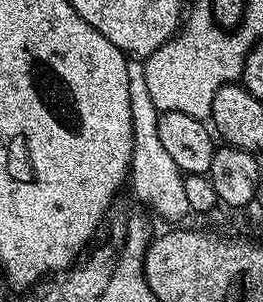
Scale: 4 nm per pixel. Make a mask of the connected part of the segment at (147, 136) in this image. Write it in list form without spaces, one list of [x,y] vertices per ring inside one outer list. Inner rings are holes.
[[[128,62],[129,73],[129,109],[133,113],[133,153],[131,154],[131,169],[129,172],[129,191],[140,199],[142,206],[152,216],[160,215],[168,219],[168,224],[175,225],[178,219],[188,218],[192,214],[189,200],[185,194],[185,172],[169,157],[168,151],[161,145],[161,137],[157,137],[157,125],[161,112],[153,105],[153,97],[149,97],[149,88],[145,85],[143,63]]]

